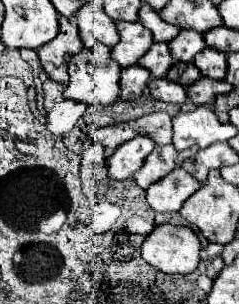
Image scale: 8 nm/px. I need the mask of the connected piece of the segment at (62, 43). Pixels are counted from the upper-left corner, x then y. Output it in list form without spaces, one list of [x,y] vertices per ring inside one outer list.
[[[61,16],[59,18],[59,34],[45,46],[41,46],[37,50],[39,60],[43,70],[47,72],[47,76],[55,82],[67,84],[69,82],[69,74],[67,68],[59,68],[65,62],[65,56],[73,56],[77,52],[81,52],[83,44],[77,32],[77,26],[73,20]]]

